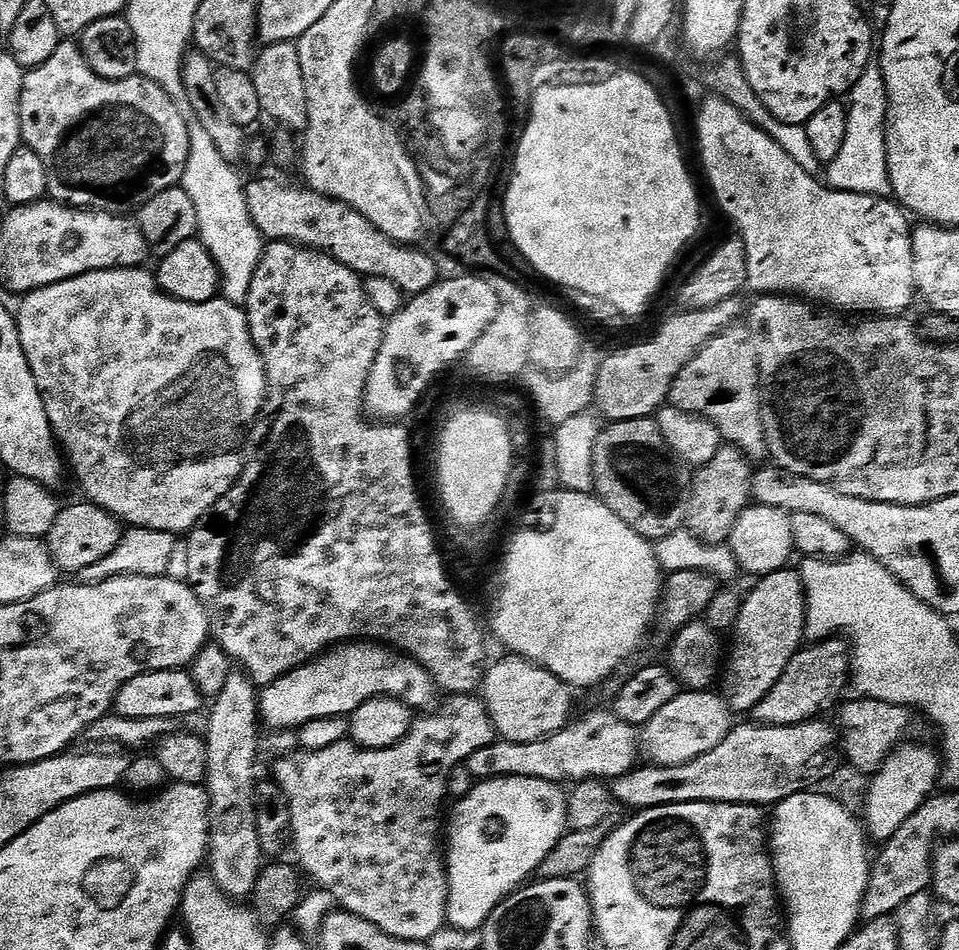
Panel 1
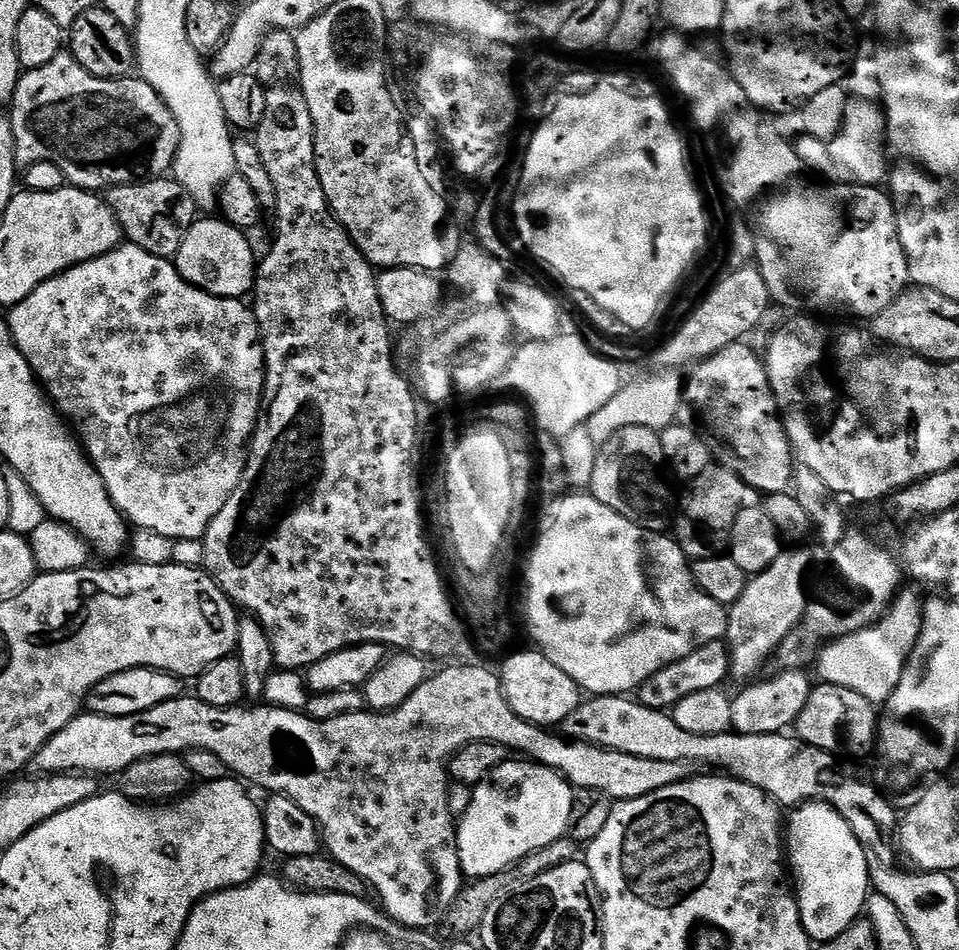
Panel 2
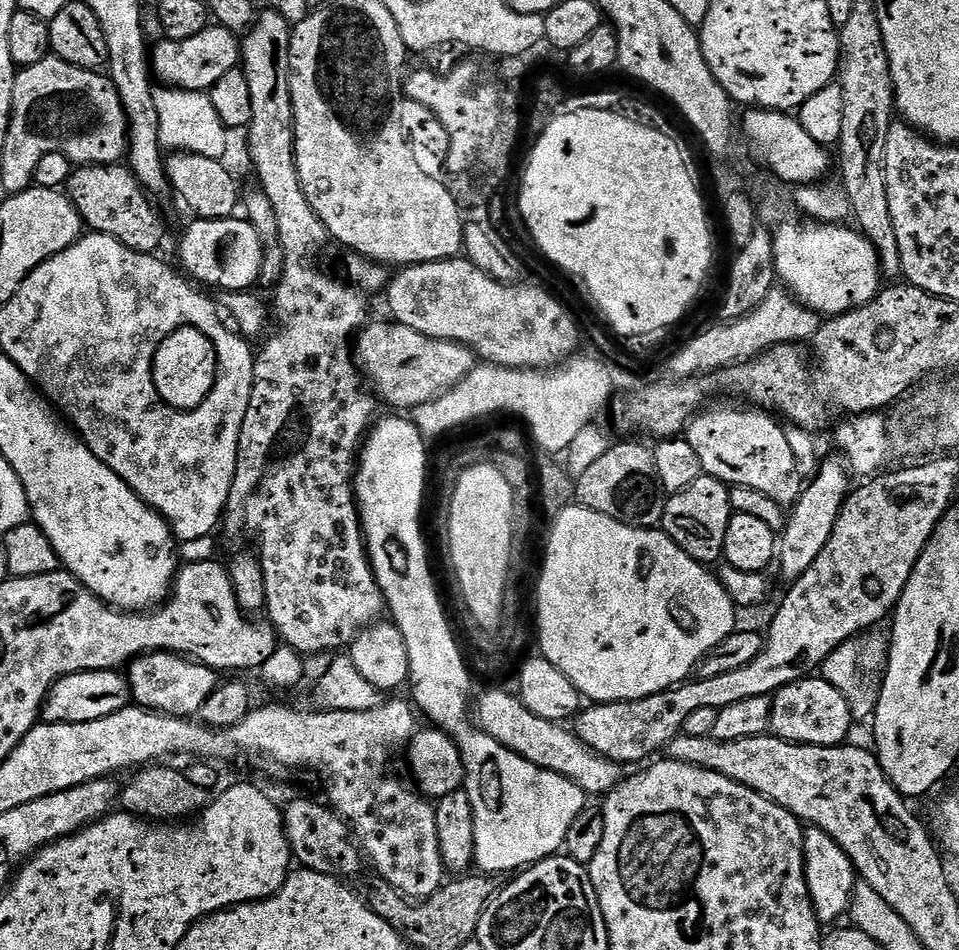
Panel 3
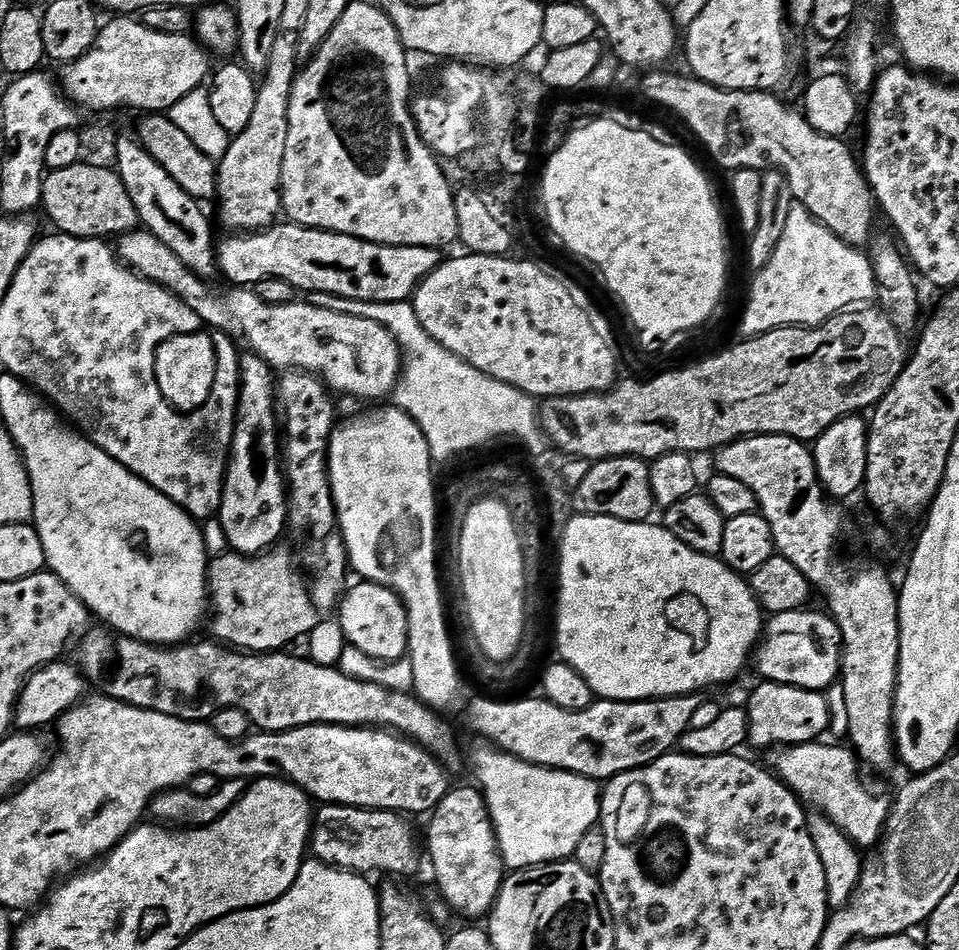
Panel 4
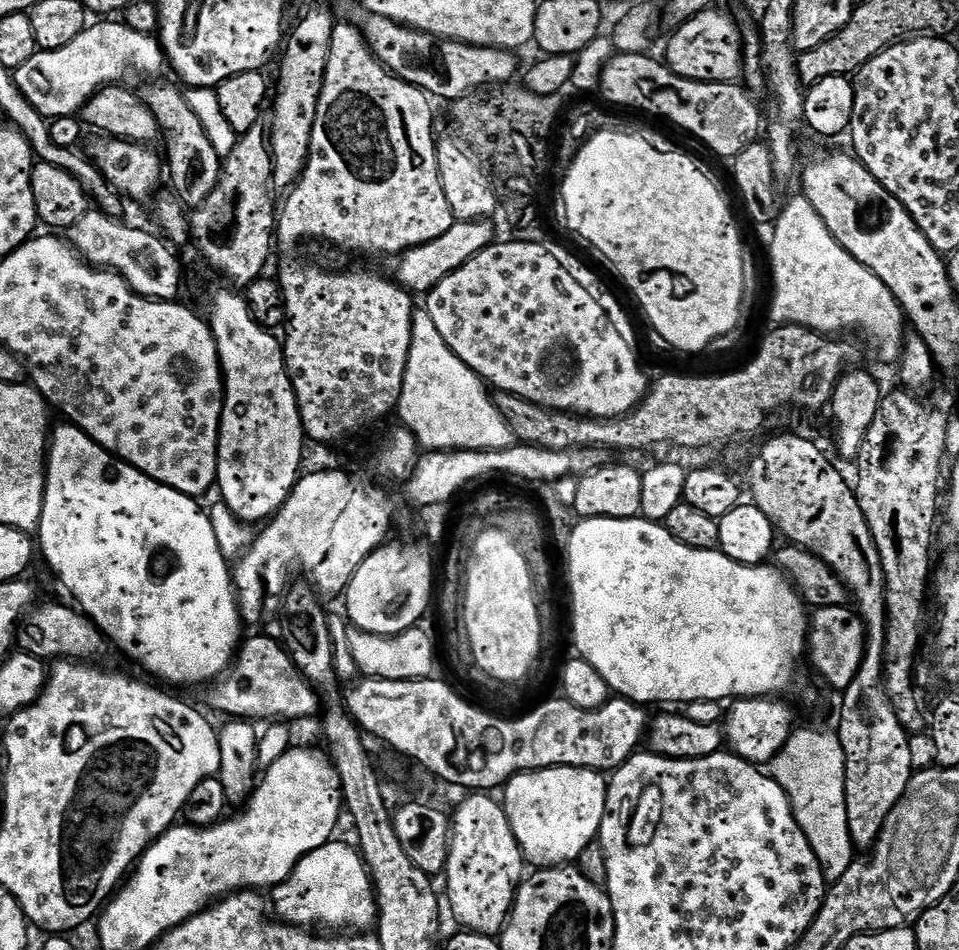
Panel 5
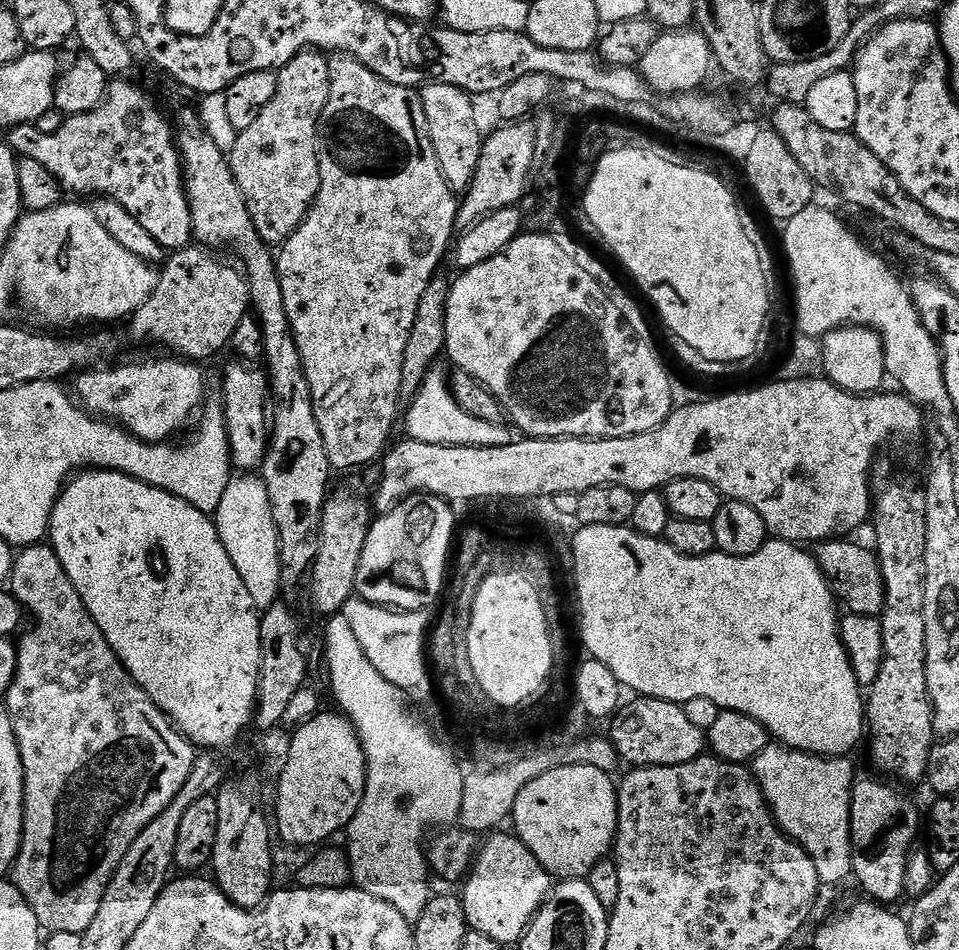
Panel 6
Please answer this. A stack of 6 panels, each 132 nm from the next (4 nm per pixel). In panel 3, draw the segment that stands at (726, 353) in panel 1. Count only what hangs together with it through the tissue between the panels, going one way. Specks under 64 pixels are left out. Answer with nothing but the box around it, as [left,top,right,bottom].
[686,408,802,509]

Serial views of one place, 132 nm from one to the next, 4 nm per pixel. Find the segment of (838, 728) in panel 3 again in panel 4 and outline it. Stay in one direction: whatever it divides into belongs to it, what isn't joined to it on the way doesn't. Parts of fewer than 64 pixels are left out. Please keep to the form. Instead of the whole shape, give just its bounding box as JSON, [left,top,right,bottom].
[746,682,832,750]

